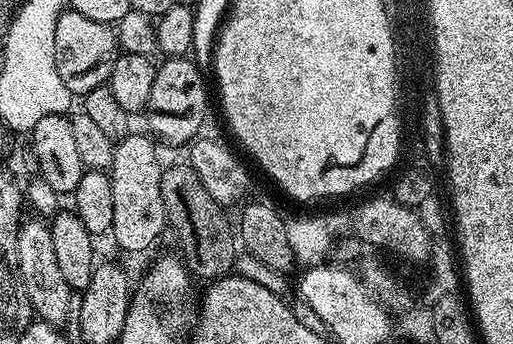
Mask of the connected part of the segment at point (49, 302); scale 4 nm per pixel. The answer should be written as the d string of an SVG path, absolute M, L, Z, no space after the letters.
M44 220L35 221L25 221L16 233L16 266L20 271L20 279L24 281L26 296L30 300L35 317L39 321L48 322L60 328L68 317L70 319L73 317L74 292L70 284L66 284L66 279L58 268L51 225Z

